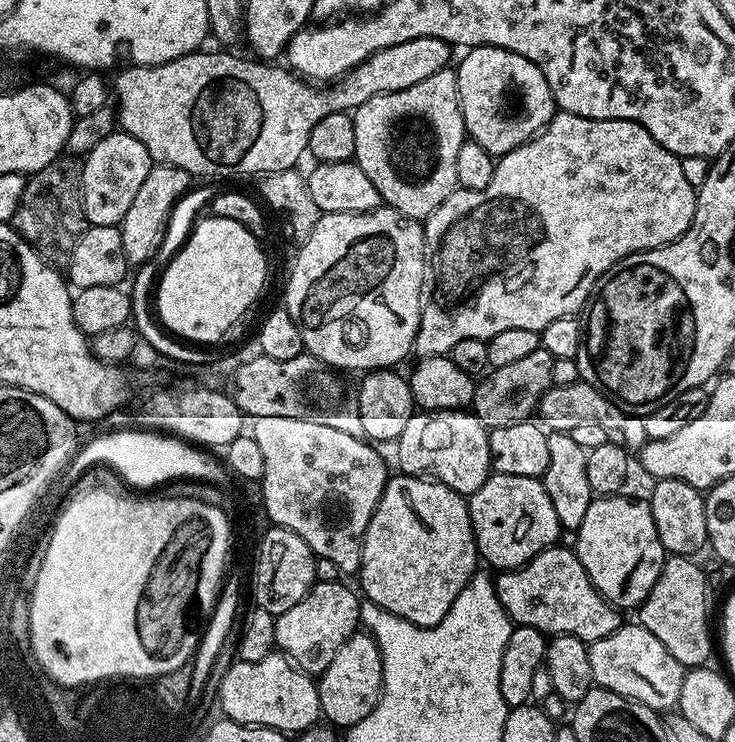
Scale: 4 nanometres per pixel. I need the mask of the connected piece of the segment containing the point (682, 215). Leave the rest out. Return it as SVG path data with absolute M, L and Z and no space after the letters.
M557 111L543 132L537 132L525 144L496 160L496 172L490 178L490 186L482 190L460 188L452 192L450 198L446 198L446 202L442 202L442 206L438 206L438 210L434 210L423 221L424 247L430 261L430 276L436 279L436 285L432 288L432 297L429 300L427 297L420 309L415 355L420 358L446 356L451 353L453 346L462 342L462 338L488 341L494 334L502 334L502 330L534 330L540 333L550 326L550 322L554 322L554 318L576 316L587 305L588 295L600 275L610 270L610 266L631 252L645 252L672 244L690 226L696 209L697 189L686 182L680 162L681 157L667 152L658 142L654 142L652 135L640 124L629 120L591 120L578 114Z

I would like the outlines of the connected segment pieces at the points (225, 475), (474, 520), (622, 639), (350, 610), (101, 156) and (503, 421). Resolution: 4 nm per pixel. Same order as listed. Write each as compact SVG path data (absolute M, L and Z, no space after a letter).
M139 430L140 432L108 432L105 436L96 436L89 444L79 445L78 451L69 459L63 469L62 476L68 480L76 480L87 468L92 468L95 464L105 464L108 468L113 468L122 479L128 484L133 484L136 490L152 490L157 486L163 486L174 480L202 480L205 484L227 485L230 480L230 472L223 463L215 460L215 455L201 450L171 434L157 434L152 430Z
M498 472L489 475L487 482L467 497L467 501L479 559L483 563L485 560L486 563L493 564L496 570L520 568L542 550L553 547L559 541L561 526L558 514L554 514L554 502L550 502L550 494L546 494L543 479Z
M639 622L621 623L617 632L606 638L598 638L588 645L588 653L590 674L595 687L622 694L634 702L646 705L647 708L672 710L679 705L686 669Z
M340 580L313 584L302 602L290 606L290 610L276 617L276 648L304 672L324 672L334 654L338 654L342 642L357 631L362 603L361 597L357 596Z
M113 130L109 136L102 138L102 142L98 142L98 146L94 146L94 150L90 150L82 160L80 190L85 221L91 226L110 226L111 228L119 226L126 210L130 210L134 197L142 187L142 182L146 182L146 174L150 174L153 166L153 158L146 150L146 146L142 146L142 142L138 142L138 138L134 138L129 132Z
M541 347L519 362L492 368L476 385L476 393L470 405L471 411L489 429L529 419L539 409L544 391L553 385L552 361L552 355Z

